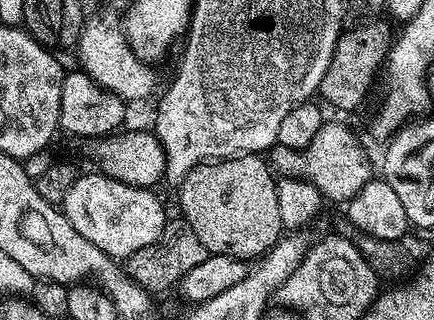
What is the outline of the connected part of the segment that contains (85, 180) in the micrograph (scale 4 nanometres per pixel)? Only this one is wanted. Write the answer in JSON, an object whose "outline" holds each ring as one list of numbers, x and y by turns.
{"outline":[[80,173,61,204,63,215,81,236,85,236,85,240,97,244,101,252,116,260,125,260,137,252,137,248,145,248,145,244,153,244,153,240,161,236,169,215,163,211,163,202,154,194,154,189,130,186,105,173,94,173]]}

